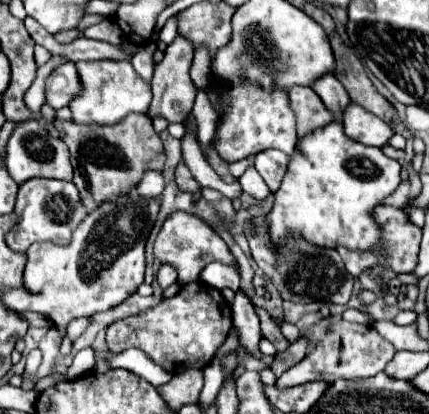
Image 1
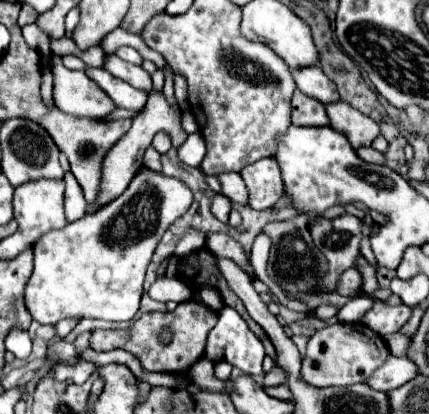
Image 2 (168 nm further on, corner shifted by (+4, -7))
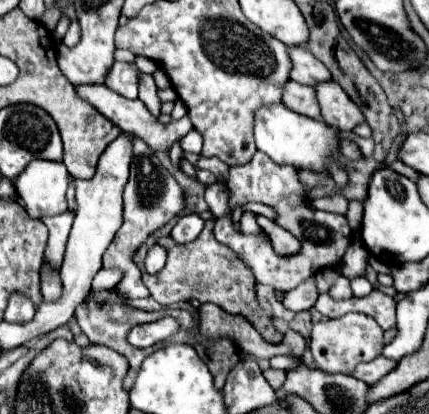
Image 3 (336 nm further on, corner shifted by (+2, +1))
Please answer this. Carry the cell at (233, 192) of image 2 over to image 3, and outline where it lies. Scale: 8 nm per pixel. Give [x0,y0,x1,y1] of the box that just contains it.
[196,156,230,182]

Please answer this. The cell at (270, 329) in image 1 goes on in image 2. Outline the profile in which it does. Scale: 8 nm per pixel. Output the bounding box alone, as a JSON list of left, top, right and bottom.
[176,248,276,360]

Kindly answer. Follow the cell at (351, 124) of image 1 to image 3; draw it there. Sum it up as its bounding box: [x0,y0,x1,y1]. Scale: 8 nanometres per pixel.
[316,80,366,132]

